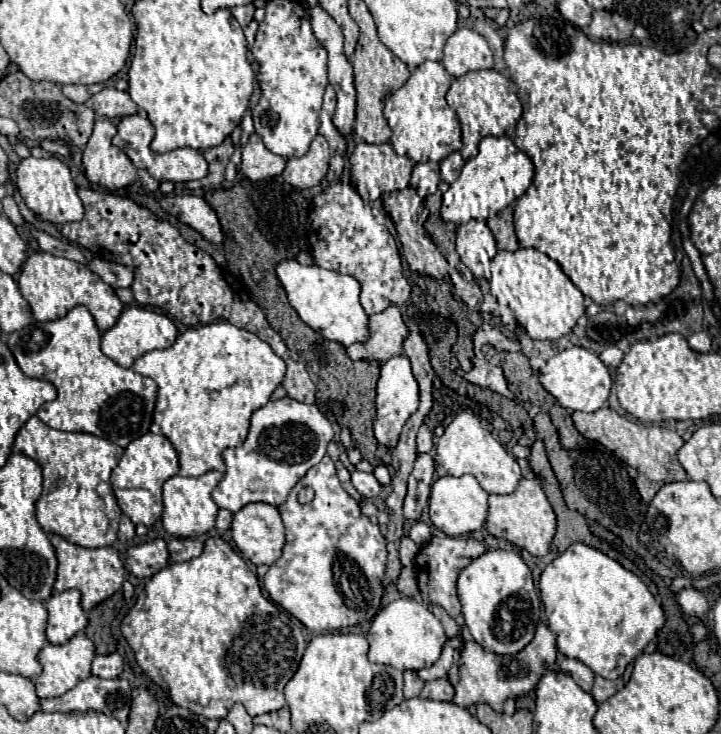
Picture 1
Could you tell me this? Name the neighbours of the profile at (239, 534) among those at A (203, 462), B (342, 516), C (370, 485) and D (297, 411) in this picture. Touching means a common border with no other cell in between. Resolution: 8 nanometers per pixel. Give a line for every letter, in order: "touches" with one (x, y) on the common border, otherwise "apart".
A: apart
B: touches (284, 535)
C: apart
D: touches (255, 502)

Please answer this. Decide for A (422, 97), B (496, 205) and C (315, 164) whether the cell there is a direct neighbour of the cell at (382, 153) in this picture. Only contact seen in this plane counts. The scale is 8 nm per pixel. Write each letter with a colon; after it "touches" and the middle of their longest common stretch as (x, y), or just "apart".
A: touches (406, 156)
B: apart
C: apart

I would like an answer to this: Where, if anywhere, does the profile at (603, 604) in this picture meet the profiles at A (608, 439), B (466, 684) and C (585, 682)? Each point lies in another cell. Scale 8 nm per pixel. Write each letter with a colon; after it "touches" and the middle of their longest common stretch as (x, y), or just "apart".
A: apart
B: touches (554, 634)
C: touches (583, 663)

